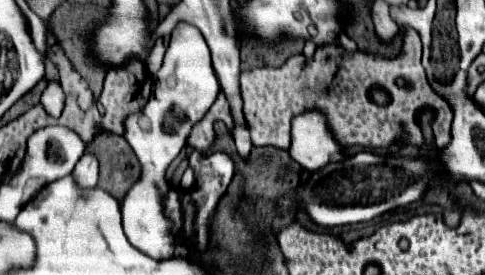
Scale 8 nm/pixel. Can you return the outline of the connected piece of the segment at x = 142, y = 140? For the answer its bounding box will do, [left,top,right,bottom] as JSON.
[122,21,220,259]

